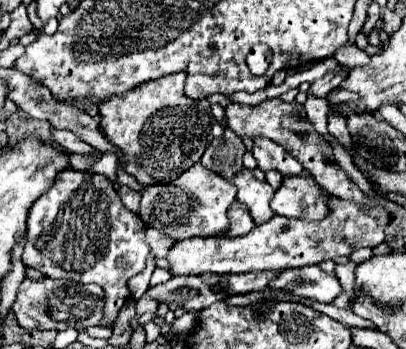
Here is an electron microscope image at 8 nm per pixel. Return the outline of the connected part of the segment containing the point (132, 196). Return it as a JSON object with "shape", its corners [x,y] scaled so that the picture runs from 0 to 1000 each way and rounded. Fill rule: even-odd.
{"shape":[[[296,530],[296,536],[291,536],[291,559],[296,559],[300,582],[310,587],[310,599],[320,599],[325,610],[340,610],[340,587],[345,587],[345,553],[335,553],[335,547],[325,547],[325,542],[315,542],[315,536]]]}

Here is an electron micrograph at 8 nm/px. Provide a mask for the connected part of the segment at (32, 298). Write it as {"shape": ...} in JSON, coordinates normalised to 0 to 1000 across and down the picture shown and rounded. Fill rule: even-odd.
{"shape":[[[108,794],[94,805],[79,805],[79,799],[54,805],[39,862],[30,874],[30,891],[44,914],[44,931],[54,931],[69,948],[84,948],[84,943],[153,948],[163,937],[192,943],[192,937],[241,931],[251,914],[251,880],[256,880],[256,834],[241,817],[207,817],[172,799],[163,805],[163,799]]]}

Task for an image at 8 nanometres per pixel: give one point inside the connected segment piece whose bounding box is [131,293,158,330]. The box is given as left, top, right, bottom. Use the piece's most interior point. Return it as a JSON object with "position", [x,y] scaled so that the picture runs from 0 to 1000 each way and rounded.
{"position":[360,868]}

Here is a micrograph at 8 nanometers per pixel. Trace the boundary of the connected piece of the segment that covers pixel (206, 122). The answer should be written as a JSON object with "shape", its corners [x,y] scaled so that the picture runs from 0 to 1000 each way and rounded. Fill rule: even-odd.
{"shape":[[[429,209],[419,221],[389,221],[389,232],[360,232],[360,244],[340,244],[320,266],[300,278],[271,278],[271,289],[246,295],[246,364],[251,381],[300,427],[296,473],[310,496],[340,513],[345,530],[399,530],[443,507],[458,484],[493,461],[517,381],[517,324],[478,284],[458,278],[453,266],[453,226],[458,209]]]}

